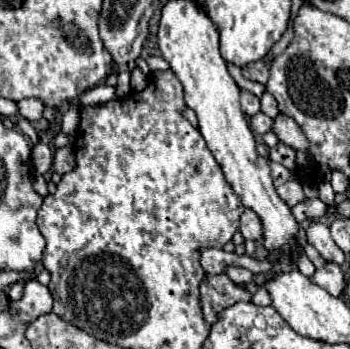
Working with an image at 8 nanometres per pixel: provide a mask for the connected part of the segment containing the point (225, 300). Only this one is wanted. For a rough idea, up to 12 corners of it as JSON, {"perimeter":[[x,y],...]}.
{"perimeter":[[206,274],[200,306],[208,324],[236,302],[252,294],[226,274]]}

